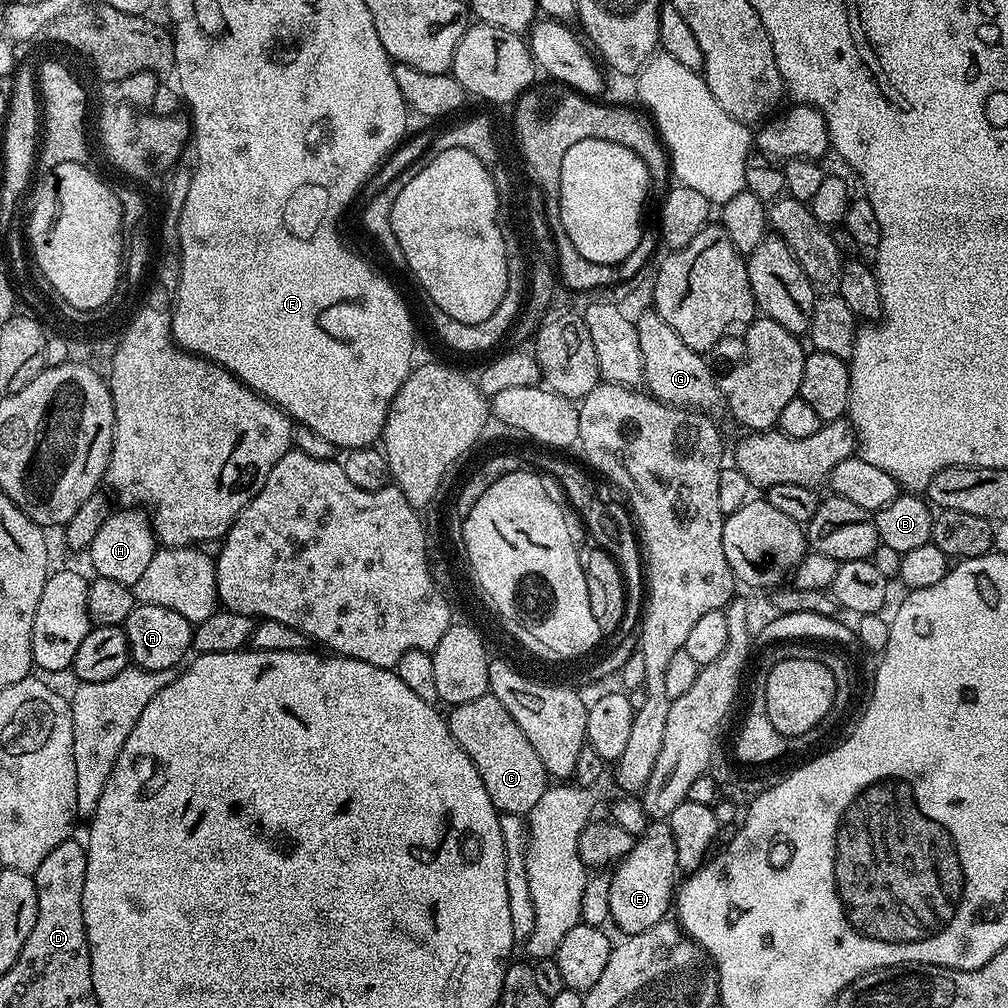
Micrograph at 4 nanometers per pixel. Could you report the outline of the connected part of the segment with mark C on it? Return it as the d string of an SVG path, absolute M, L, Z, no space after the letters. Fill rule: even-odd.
M491 694L474 698L474 702L462 702L449 712L452 713L447 713L446 719L450 734L454 734L458 746L462 746L470 762L474 762L496 811L506 816L527 817L550 786L550 777L546 766L542 766L542 758L538 758L538 750L534 750L530 738L522 734L522 726L510 718L510 710Z

